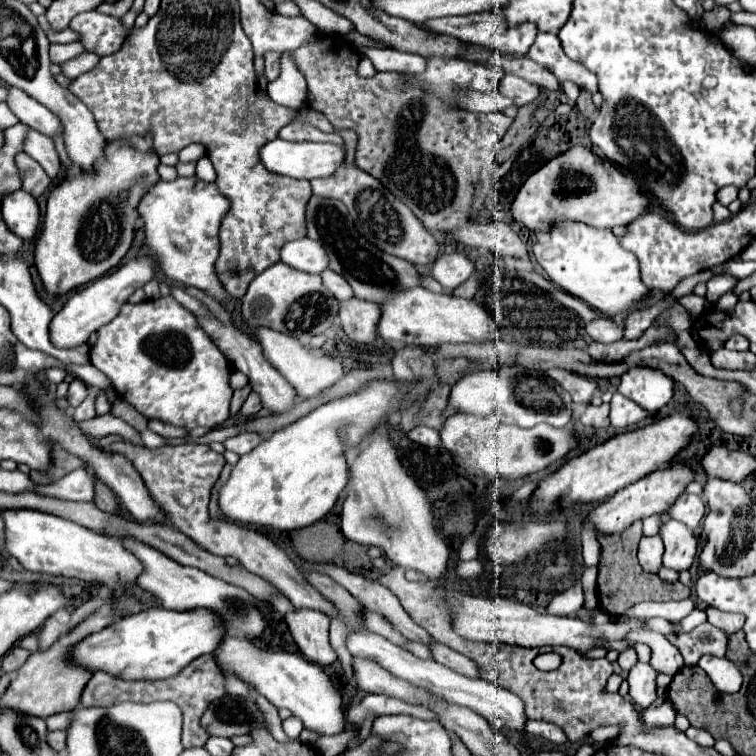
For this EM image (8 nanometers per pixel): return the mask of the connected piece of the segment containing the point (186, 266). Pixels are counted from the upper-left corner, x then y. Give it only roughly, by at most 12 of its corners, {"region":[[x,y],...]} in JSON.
{"region":[[198,176],[142,198],[160,270],[214,300],[230,200]]}

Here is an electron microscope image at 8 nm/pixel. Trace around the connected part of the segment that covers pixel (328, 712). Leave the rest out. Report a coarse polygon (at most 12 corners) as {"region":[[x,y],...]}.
{"region":[[224,638],[216,656],[306,730],[346,730],[322,666]]}

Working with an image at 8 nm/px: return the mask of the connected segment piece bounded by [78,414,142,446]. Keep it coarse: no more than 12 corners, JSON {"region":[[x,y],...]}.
{"region":[[112,414],[80,422],[78,428],[92,438],[110,434],[142,446],[140,434]]}

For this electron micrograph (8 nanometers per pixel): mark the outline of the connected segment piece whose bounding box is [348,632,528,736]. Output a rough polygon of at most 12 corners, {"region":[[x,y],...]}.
{"region":[[374,632],[348,650],[412,686],[526,736],[524,702],[494,682],[416,658]]}

